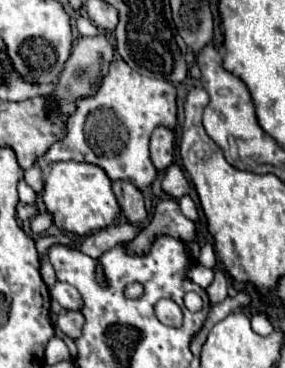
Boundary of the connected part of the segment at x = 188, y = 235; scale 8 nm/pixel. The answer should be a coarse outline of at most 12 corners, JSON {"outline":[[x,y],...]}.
{"outline":[[174,199],[158,203],[154,219],[130,243],[146,253],[160,235],[196,243],[196,225]]}

